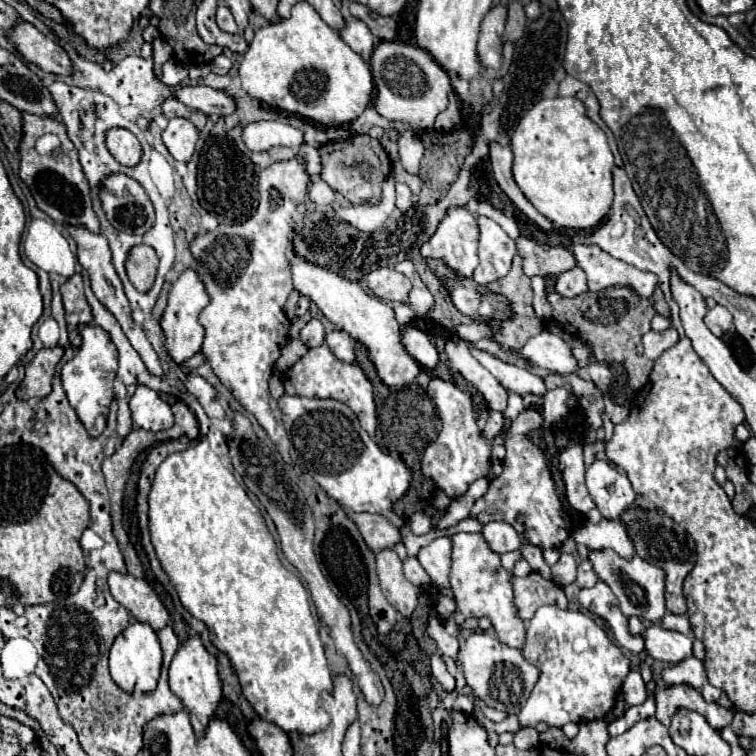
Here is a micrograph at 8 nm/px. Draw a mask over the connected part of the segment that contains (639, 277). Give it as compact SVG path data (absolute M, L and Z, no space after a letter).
M575 245L577 267L587 273L589 291L601 291L601 287L629 287L639 297L649 299L655 291L657 277L625 265L595 245Z

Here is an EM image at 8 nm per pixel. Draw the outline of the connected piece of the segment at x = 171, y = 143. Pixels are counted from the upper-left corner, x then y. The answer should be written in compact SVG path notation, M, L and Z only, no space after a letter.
M171 119L167 129L163 131L163 143L175 161L187 163L193 155L197 135L199 131L189 119Z

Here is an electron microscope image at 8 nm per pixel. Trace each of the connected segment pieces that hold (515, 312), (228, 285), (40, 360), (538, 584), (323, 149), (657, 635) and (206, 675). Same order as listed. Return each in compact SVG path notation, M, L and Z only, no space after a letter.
M515 255L515 257L513 257L513 267L511 267L511 271L509 271L503 279L497 279L497 281L493 281L493 283L487 285L489 291L499 293L499 295L503 295L503 297L509 299L511 319L507 319L507 321L489 321L489 323L491 323L491 329L493 329L493 339L495 339L499 345L505 345L507 349L513 349L513 351L521 351L521 347L527 343L529 337L533 337L533 335L537 335L537 333L541 333L541 331L545 329L543 321L541 321L541 319L535 315L535 311L533 311L533 305L531 305L531 301L533 301L531 279L523 273L521 263L523 263L523 259L521 259L519 255Z
M301 159L269 165L269 169L259 173L259 207L249 221L241 225L219 225L215 231L197 235L189 243L193 267L211 301L199 315L199 323L205 327L201 353L221 383L267 431L285 463L291 461L291 443L277 401L269 395L267 379L281 347L287 343L289 319L283 313L283 303L295 289L291 279L295 230L291 223L293 211L305 197L307 183L309 175Z
M63 347L41 349L35 359L25 367L25 379L17 387L15 395L21 401L29 401L33 397L45 399L51 393L51 379L55 373L55 365L63 357Z
M531 571L527 577L511 577L513 587L513 603L517 609L517 615L523 621L529 621L533 613L541 605L557 605L559 609L567 607L567 597L559 585L553 581L541 577L537 571Z
M353 135L345 141L325 143L319 147L321 153L321 179L343 197L347 197L352 205L372 204L379 202L381 183L391 173L391 161L383 149L383 145L369 135Z
M649 625L643 631L643 641L645 641L645 651L659 661L665 663L677 663L691 653L691 639L683 633L663 629L661 625Z
M191 637L179 647L169 667L169 687L183 701L183 707L191 715L191 725L197 737L205 735L205 729L221 703L221 681L217 675L217 659L207 653L199 637Z

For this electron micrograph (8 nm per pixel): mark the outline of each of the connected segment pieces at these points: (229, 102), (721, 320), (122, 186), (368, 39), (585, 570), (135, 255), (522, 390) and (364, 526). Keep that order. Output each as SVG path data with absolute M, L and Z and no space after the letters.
M205 85L197 87L181 87L175 91L175 99L183 101L187 107L195 111L203 111L207 117L223 117L231 115L237 105L235 99L219 89L211 89Z
M721 305L709 309L703 321L705 321L705 325L709 327L709 331L711 331L713 335L717 335L717 337L721 337L721 335L723 335L725 331L729 331L729 327L733 325L731 313L729 313L725 307L721 307Z
M111 173L101 181L99 199L107 221L115 229L141 235L153 225L155 213L147 193L135 179L123 173Z
M347 17L345 29L339 33L341 39L357 53L363 57L365 63L369 63L373 47L375 47L375 37L369 33L367 25L363 21L357 21L353 17Z
M581 561L579 567L577 567L577 579L575 579L577 587L579 587L579 589L583 589L583 587L593 587L597 581L599 581L599 579L597 579L597 575L593 573L591 563L589 563L589 561Z
M139 243L135 245L125 261L125 269L129 275L129 281L141 291L149 291L157 273L157 253L153 251L153 247Z
M467 343L473 357L487 369L491 371L491 375L509 391L513 393L519 393L519 395L525 395L525 393L535 393L535 395L541 395L545 393L545 381L537 375L531 375L527 369L519 369L515 365L509 365L509 363L503 363L501 359L495 359L491 357L489 353L485 351L479 351L475 349L471 343Z
M349 513L349 517L355 521L361 537L365 539L367 547L373 553L379 553L387 547L393 547L402 542L399 529L389 525L385 517L371 515L371 513Z

